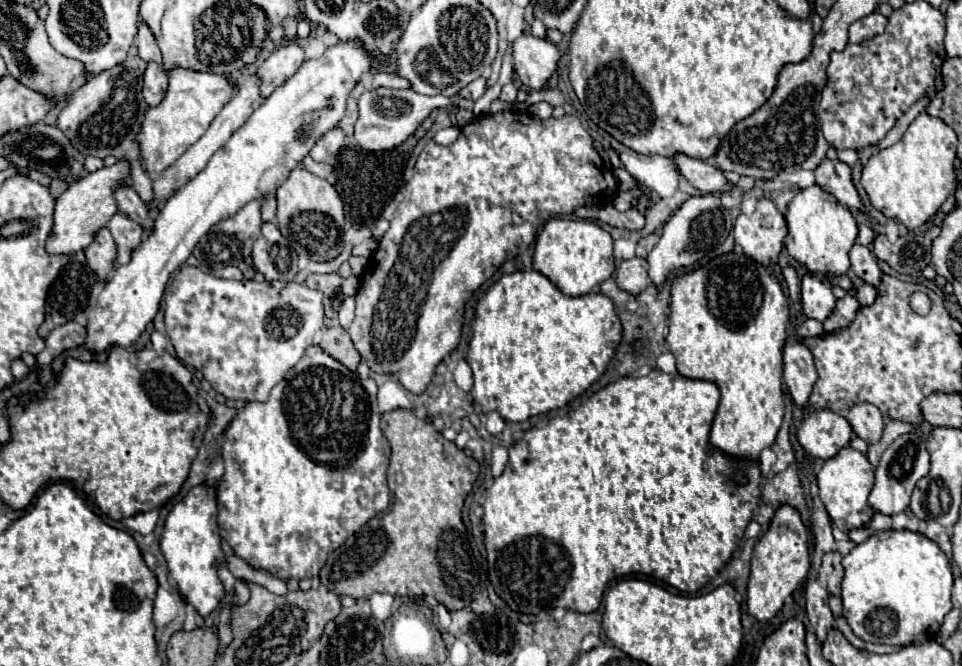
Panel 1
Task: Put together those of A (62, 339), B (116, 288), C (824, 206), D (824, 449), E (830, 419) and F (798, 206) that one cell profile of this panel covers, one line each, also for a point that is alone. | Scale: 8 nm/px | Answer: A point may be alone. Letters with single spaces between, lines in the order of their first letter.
A
B
C F
D E

